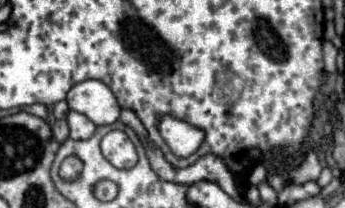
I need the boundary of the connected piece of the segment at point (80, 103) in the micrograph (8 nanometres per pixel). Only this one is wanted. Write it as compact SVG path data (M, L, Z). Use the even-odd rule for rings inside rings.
M96 79L76 83L68 91L68 107L86 115L94 125L110 125L120 117L120 109L112 91Z

